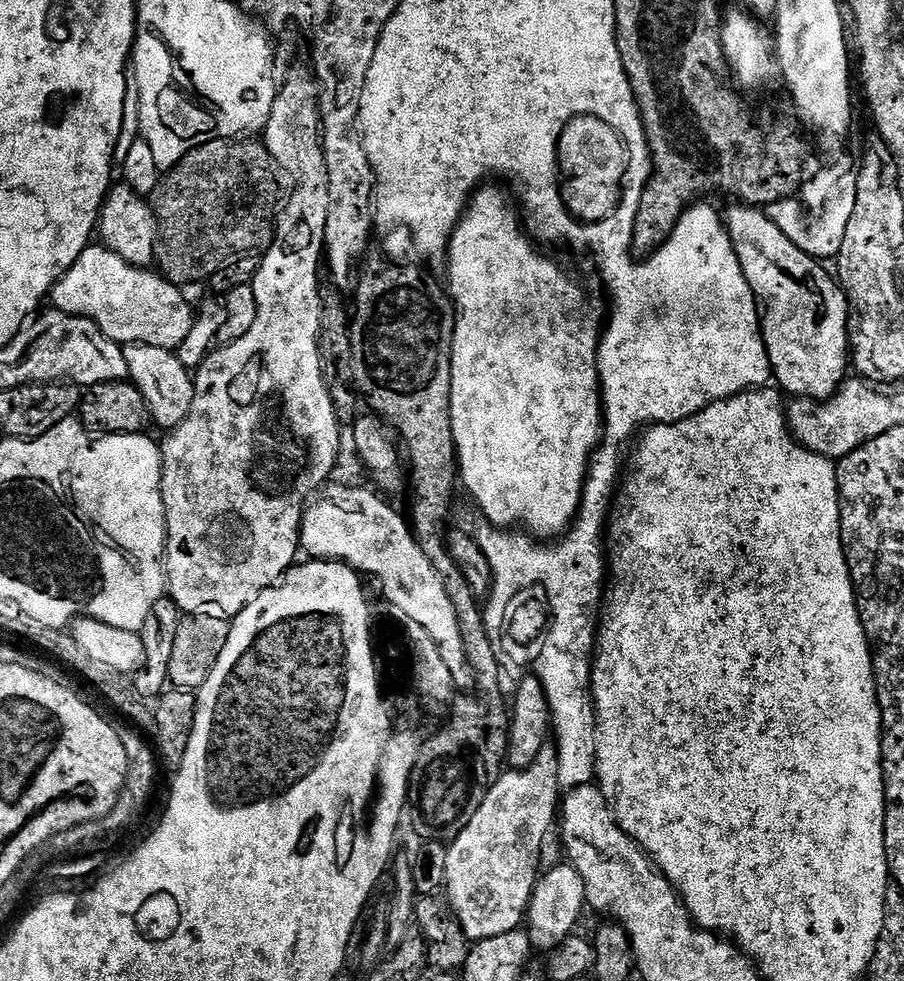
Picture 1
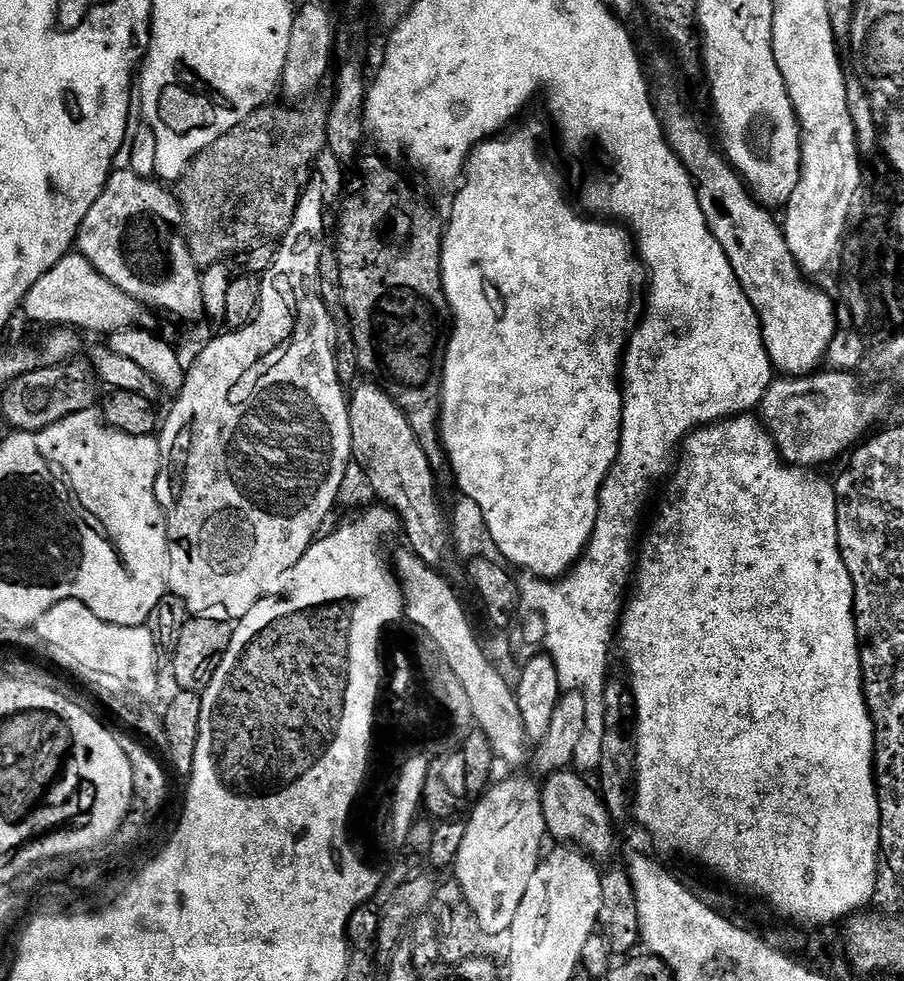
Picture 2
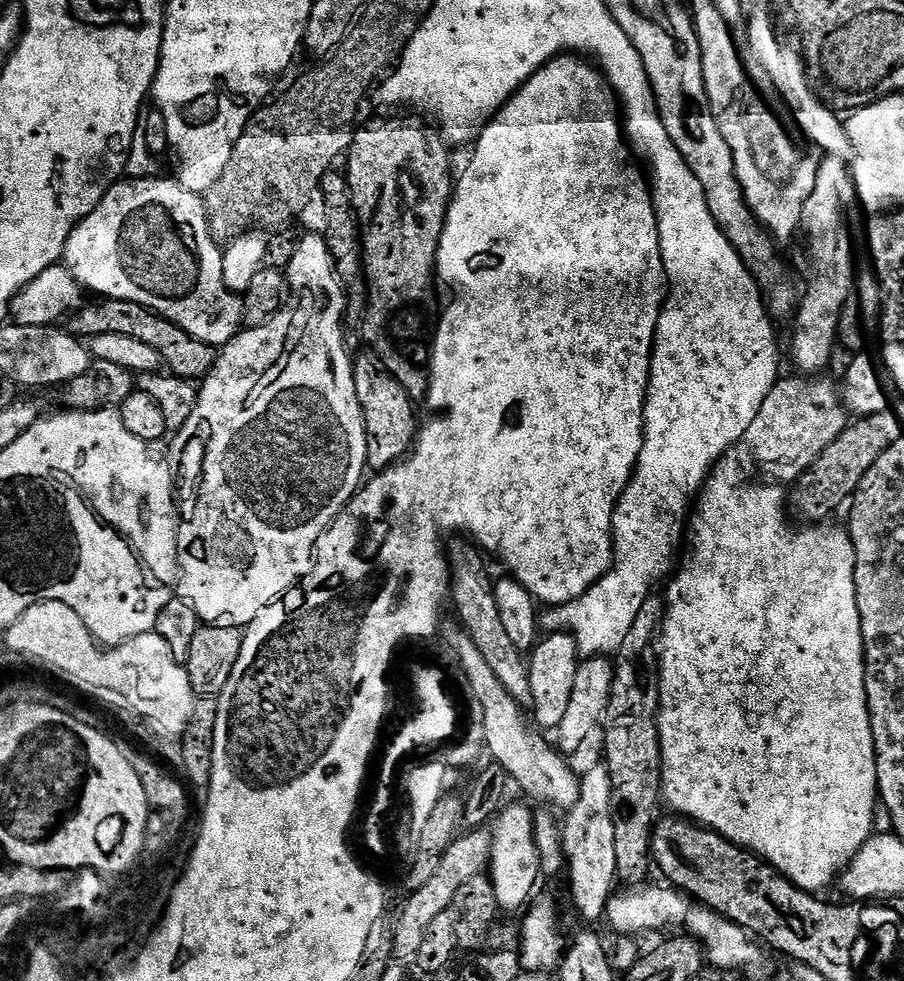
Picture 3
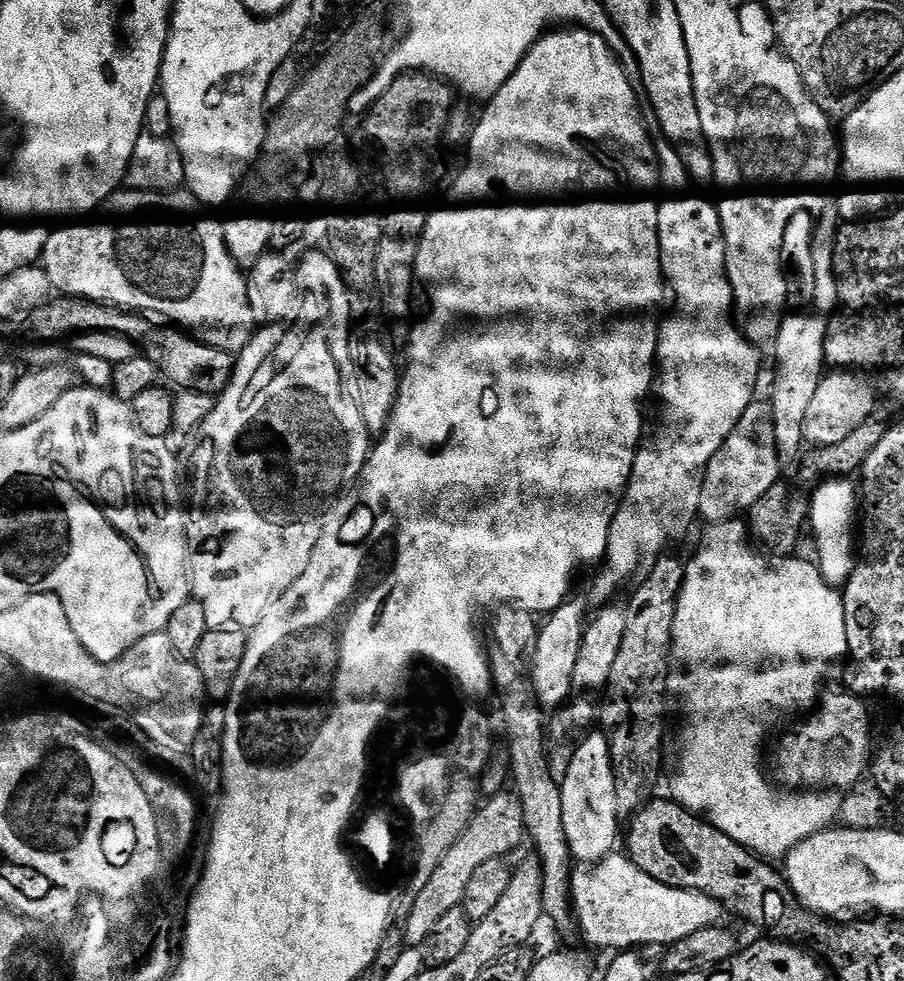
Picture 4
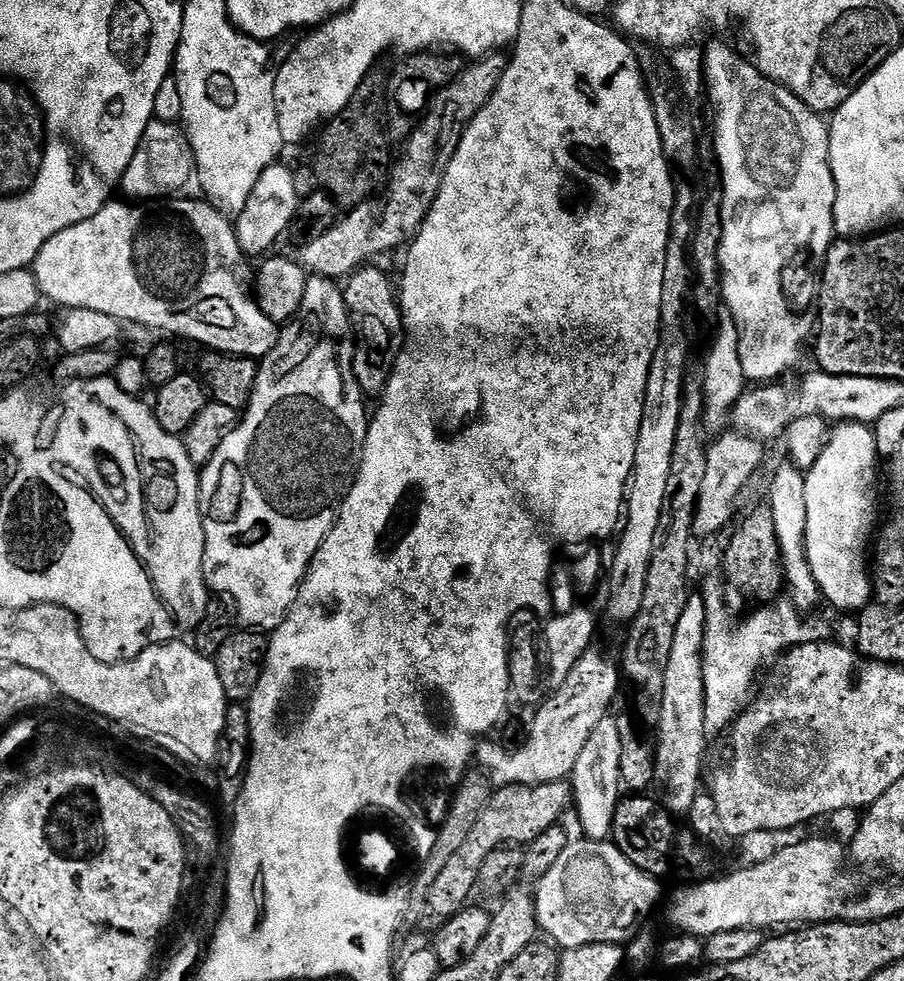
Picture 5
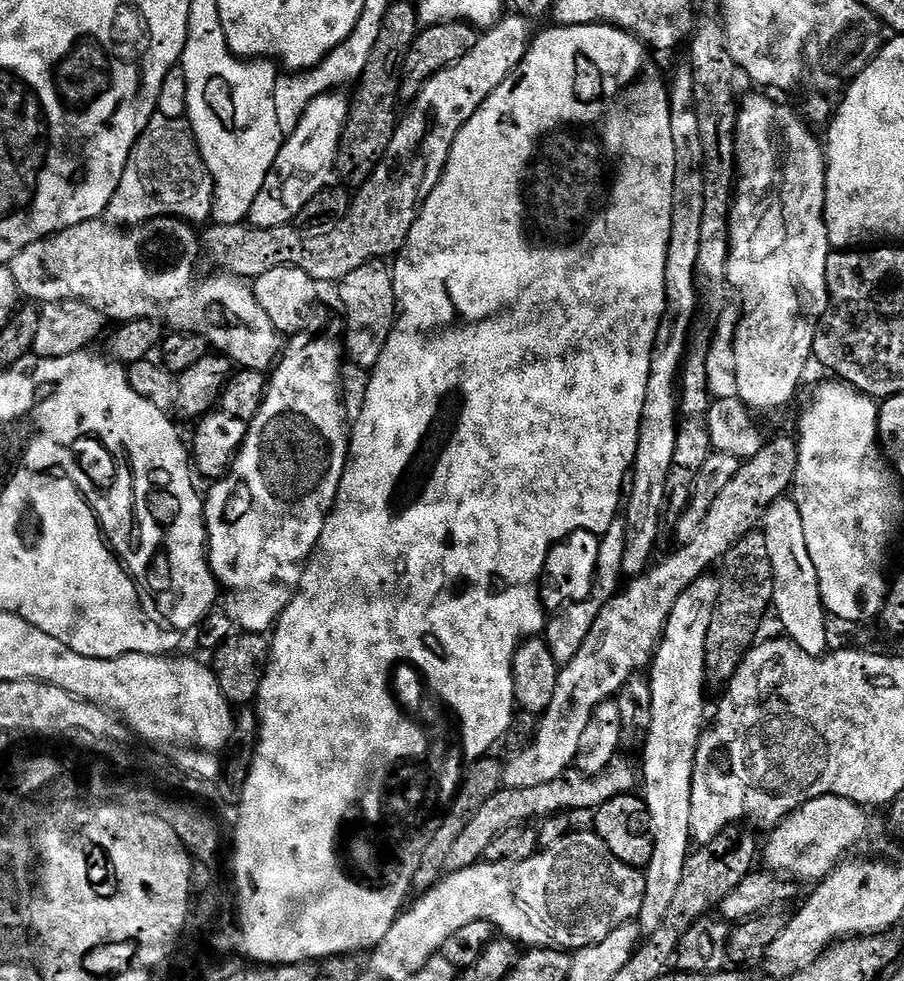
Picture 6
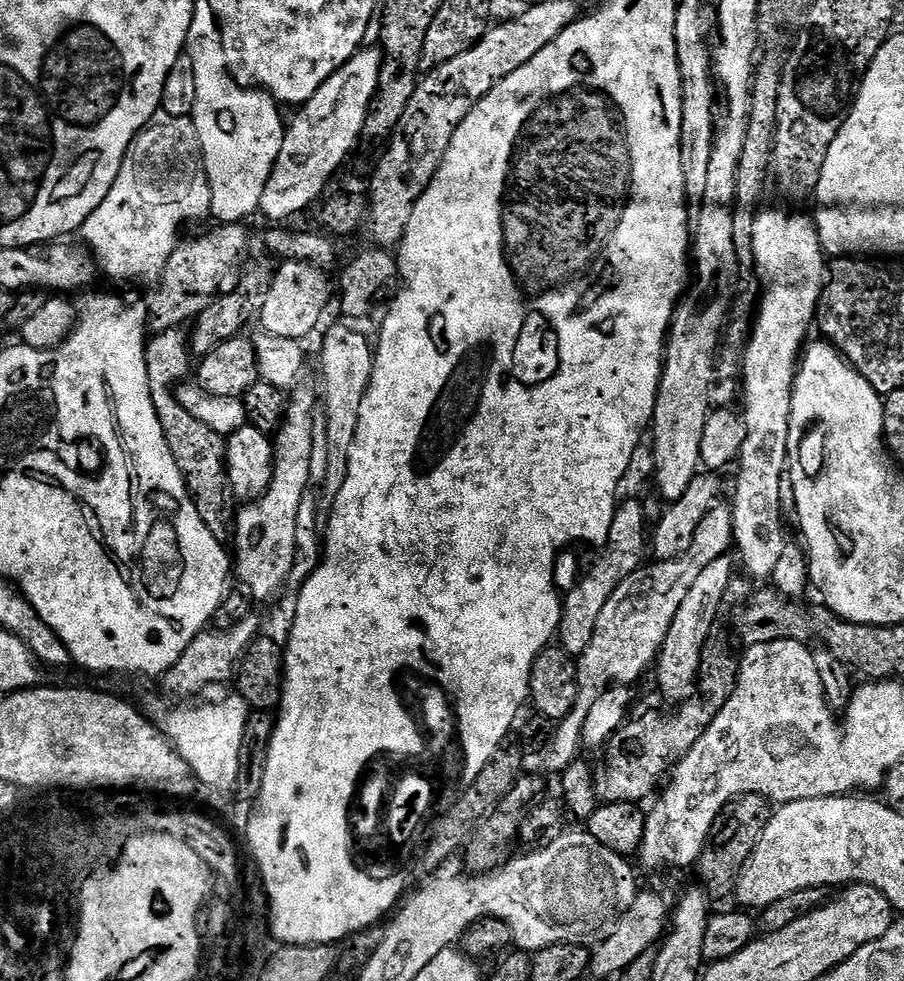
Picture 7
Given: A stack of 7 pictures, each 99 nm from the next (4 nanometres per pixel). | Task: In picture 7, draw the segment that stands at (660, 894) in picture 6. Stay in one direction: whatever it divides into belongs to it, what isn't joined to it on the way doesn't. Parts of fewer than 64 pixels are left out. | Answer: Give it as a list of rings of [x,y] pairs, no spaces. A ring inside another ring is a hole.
[[[728,554],[715,558],[710,566],[702,571],[670,624],[669,633],[666,634],[664,645],[655,661],[654,671],[656,670],[656,680],[660,683],[661,690],[670,699],[676,700],[672,702],[683,701],[693,691],[696,675],[700,672],[702,646],[708,641],[708,637],[713,635],[715,628],[712,627],[716,624],[716,615],[719,614],[720,608],[725,607],[726,586],[730,586],[734,575],[731,558],[733,560]]]

